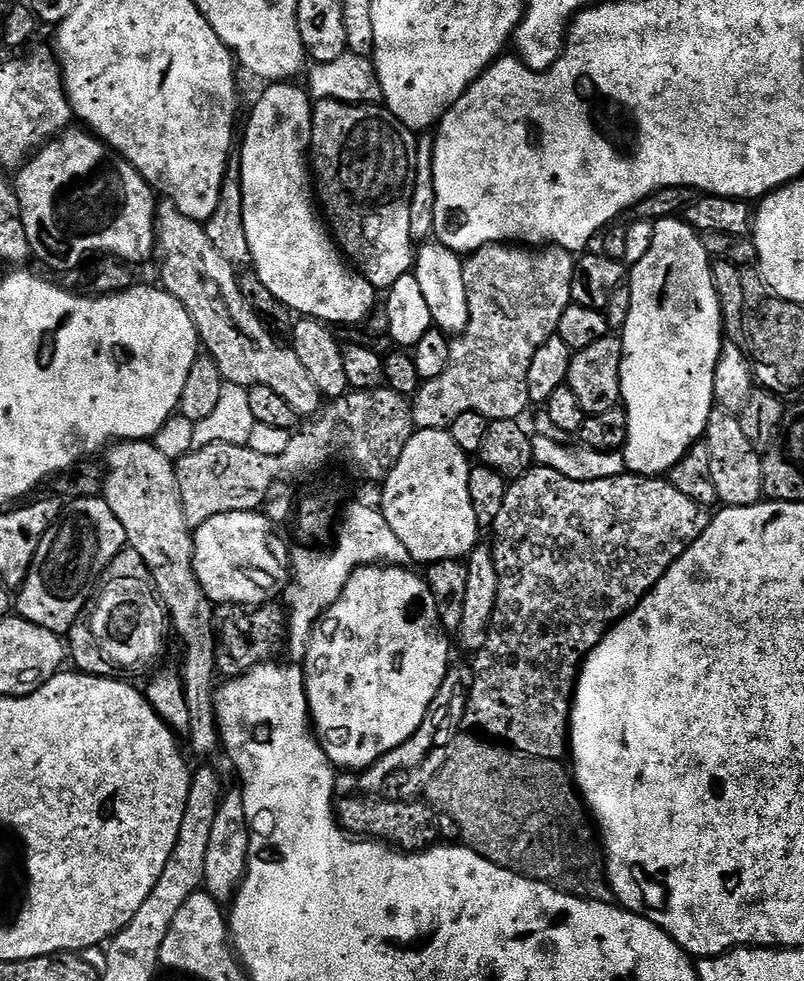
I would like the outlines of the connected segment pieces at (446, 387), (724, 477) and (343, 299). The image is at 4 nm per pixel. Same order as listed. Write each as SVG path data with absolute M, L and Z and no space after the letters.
M488 244L485 248L479 248L477 252L471 253L464 260L464 277L466 278L466 302L470 306L470 318L466 330L459 333L452 340L452 349L450 350L450 362L446 366L446 370L438 378L433 380L425 380L420 385L420 389L415 396L411 397L412 406L412 422L417 429L422 428L442 428L447 430L452 424L454 418L458 418L458 414L482 414L490 420L520 420L523 412L530 408L528 391L526 390L526 374L530 371L530 362L534 358L534 354L538 351L538 346L542 346L542 342L546 342L546 338L556 335L556 327L562 314L572 303L572 283L574 282L574 266L576 260L573 253L568 252L565 248L553 248L551 246L513 246L507 244Z
M728 410L712 411L703 439L710 450L710 474L714 478L717 501L730 508L761 503L765 499L762 452L746 438L739 415Z
M272 82L265 87L268 89L257 98L248 116L248 125L243 125L244 141L238 144L251 267L266 290L293 313L329 326L356 324L375 306L378 289L350 267L313 203L310 145L314 104L303 87L294 85Z

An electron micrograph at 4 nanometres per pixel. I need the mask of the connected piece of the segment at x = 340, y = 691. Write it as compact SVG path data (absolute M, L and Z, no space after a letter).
M382 564L356 569L340 597L324 611L308 642L302 671L310 723L328 761L337 769L367 770L387 752L406 743L422 726L422 718L426 718L430 702L434 702L434 694L448 673L449 637L440 624L434 594L430 594L427 579L415 576L412 570Z

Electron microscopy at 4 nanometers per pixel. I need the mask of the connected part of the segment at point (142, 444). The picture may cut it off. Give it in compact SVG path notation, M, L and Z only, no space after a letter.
M151 439L121 440L113 443L103 453L102 459L102 499L114 510L114 518L122 522L126 530L127 547L142 554L142 562L150 570L156 583L156 590L163 601L169 621L184 642L184 660L180 662L183 686L186 690L186 706L190 713L190 730L186 740L192 743L192 752L196 756L212 756L221 751L220 727L216 725L215 689L216 681L216 635L214 606L204 591L193 570L193 533L185 520L181 506L180 491L174 462L156 448Z

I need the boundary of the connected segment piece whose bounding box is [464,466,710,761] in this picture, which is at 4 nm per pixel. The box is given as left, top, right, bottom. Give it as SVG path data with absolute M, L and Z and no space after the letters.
M533 466L526 474L515 477L506 490L506 502L502 502L502 511L492 523L490 532L496 537L490 540L492 557L498 572L498 598L494 606L492 621L488 627L488 637L475 653L473 664L470 664L470 687L464 728L476 734L483 734L496 742L503 742L507 747L515 748L525 756L536 760L563 761L564 751L570 748L570 721L573 719L572 705L574 689L580 674L580 665L584 659L602 642L612 625L617 624L623 616L628 616L646 598L646 594L670 570L670 566L688 549L706 530L710 519L709 513L698 503L690 502L686 494L674 490L667 479L654 476L637 476L625 474L611 476L605 480L571 480L566 474L558 474L553 468Z

